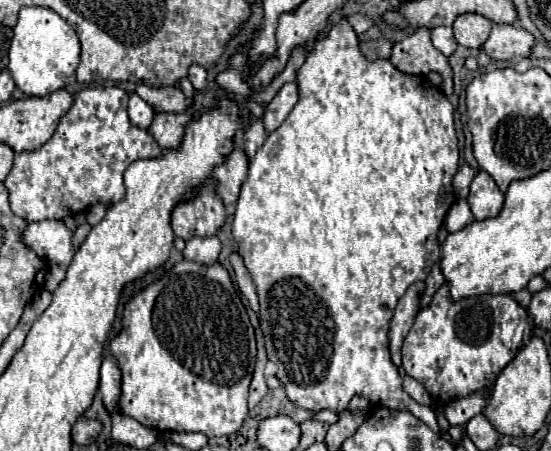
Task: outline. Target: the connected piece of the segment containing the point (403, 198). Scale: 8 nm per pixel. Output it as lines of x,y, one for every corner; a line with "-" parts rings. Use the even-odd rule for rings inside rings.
342,16
338,22
332,22
326,36
322,40
308,42
308,46
312,48
306,52
306,60
296,72
296,84
300,94
298,104
292,108
282,126
266,138
262,148
258,148
256,156
252,158
248,178
240,188
232,222
236,252
242,256
260,296
260,328
266,340
268,358
278,366
276,378
284,384
288,398
298,408
314,412
330,408
334,412
342,412
346,410
352,396
364,396
374,406
410,412
424,424
428,424
436,434
440,434
434,412
428,406
414,402
402,388
402,378
398,374
398,368
392,364
388,352
388,324
394,314
396,302
404,296
408,286
412,286
416,280
424,280
432,270
432,266
440,260
438,230
442,228
448,210
458,200
456,190
452,186
452,178
458,170
458,138
454,130
454,108
444,96
444,92
432,86
426,76
422,78
404,74
390,60
368,60
360,52
360,40
346,16

